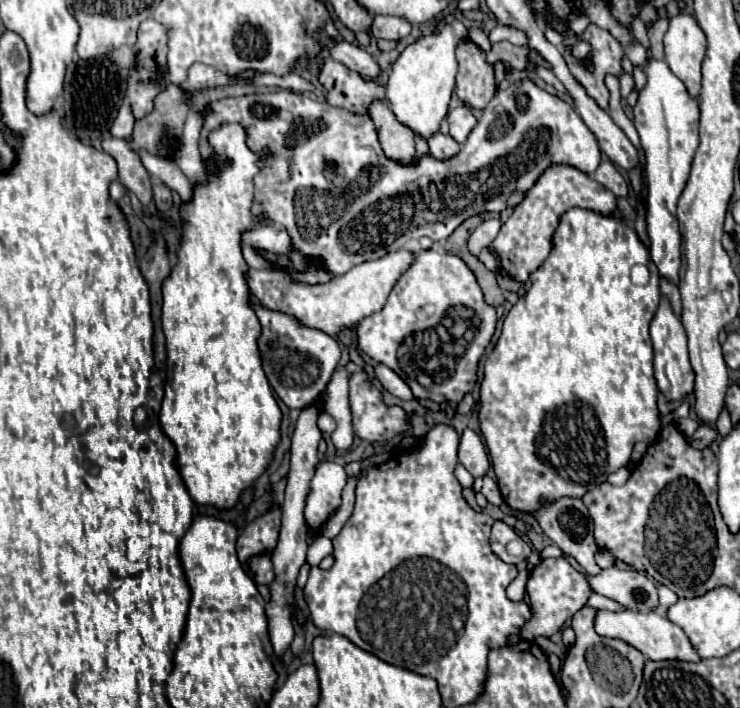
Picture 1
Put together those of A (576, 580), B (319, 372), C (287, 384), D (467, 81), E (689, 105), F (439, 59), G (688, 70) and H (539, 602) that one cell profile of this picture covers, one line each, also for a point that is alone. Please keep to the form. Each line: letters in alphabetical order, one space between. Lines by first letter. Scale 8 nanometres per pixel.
A H
B C
D
E
F
G

